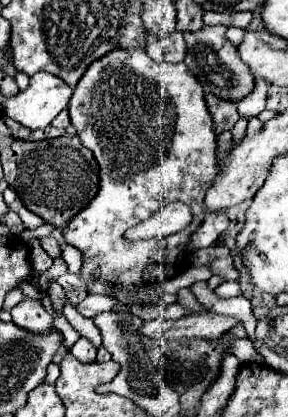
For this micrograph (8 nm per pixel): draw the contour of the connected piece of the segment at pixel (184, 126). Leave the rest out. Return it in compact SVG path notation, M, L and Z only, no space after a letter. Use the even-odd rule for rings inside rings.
M113 50L111 54L93 62L73 90L69 102L71 124L77 128L81 142L93 152L99 164L99 192L61 228L61 234L69 246L75 246L83 254L83 282L95 276L107 286L109 294L117 298L121 306L141 304L139 298L133 298L133 290L153 282L167 282L191 266L185 250L193 232L199 228L207 214L203 208L205 192L211 188L215 176L219 174L219 162L215 156L217 134L213 132L211 114L203 96L203 88L199 82L195 82L195 76L191 76L183 62L155 62L147 56L145 50ZM171 202L183 202L191 206L193 222L185 230L167 238L153 240L125 238L125 230L147 220L161 206Z

